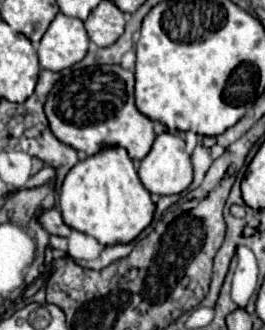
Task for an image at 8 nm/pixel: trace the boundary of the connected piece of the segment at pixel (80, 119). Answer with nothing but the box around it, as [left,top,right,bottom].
[44,64,154,160]

